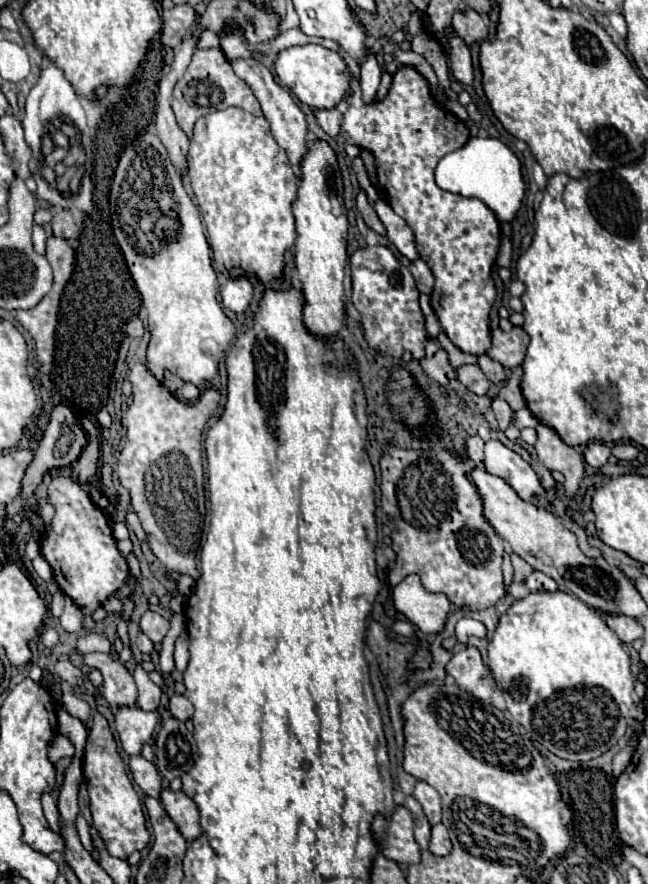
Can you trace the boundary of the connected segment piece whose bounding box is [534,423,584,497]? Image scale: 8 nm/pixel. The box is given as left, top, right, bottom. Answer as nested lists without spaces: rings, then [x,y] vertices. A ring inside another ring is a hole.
[[[540,423],[536,431],[538,431],[538,441],[534,445],[536,455],[540,457],[540,461],[546,461],[548,469],[556,469],[566,477],[564,493],[568,497],[576,497],[580,491],[580,481],[584,477],[582,455],[574,447],[566,445],[558,437],[558,433],[548,425]]]

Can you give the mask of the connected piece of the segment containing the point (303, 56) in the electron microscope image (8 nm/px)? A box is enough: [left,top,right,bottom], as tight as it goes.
[274,45,350,109]

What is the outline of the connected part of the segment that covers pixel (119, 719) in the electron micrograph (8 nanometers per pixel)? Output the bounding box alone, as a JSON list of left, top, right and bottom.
[116,707,158,755]

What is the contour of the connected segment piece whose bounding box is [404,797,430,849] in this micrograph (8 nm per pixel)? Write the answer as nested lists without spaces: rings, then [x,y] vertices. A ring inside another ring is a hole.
[[[406,797],[404,807],[410,809],[410,813],[414,817],[414,837],[418,841],[418,845],[422,849],[428,849],[428,843],[430,843],[430,823],[426,821],[426,815],[422,813],[422,807],[418,805],[418,801],[414,797]]]

